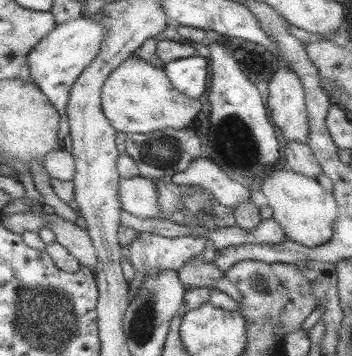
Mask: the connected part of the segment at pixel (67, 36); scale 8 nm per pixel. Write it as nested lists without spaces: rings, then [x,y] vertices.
[[[80,16],[68,19],[62,24],[56,24],[55,28],[40,40],[28,54],[27,62],[33,84],[47,95],[48,103],[51,103],[52,107],[56,107],[58,114],[60,114],[61,148],[63,148],[63,138],[70,133],[68,117],[66,116],[70,88],[84,68],[94,60],[104,37],[105,28],[97,20]]]

